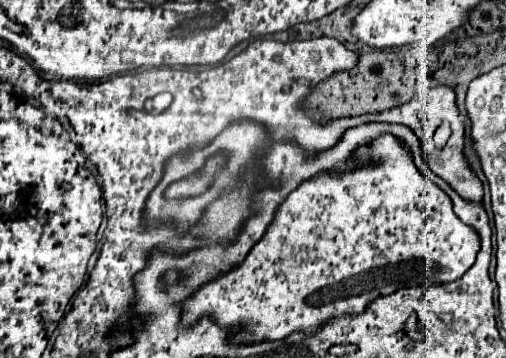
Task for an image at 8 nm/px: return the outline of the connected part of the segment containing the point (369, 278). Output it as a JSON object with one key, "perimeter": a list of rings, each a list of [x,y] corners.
{"perimeter":[[[381,136],[371,146],[357,150],[357,154],[365,154],[369,166],[341,176],[321,174],[293,190],[279,208],[267,234],[247,254],[243,266],[201,286],[185,300],[183,324],[193,324],[210,315],[219,324],[245,326],[245,330],[233,338],[235,342],[281,340],[295,330],[303,330],[305,334],[317,332],[317,326],[327,322],[327,318],[359,314],[371,298],[391,294],[399,288],[413,284],[427,286],[427,282],[443,284],[461,278],[475,262],[479,236],[457,220],[449,196],[421,176],[409,152],[401,148],[393,136]]]}

